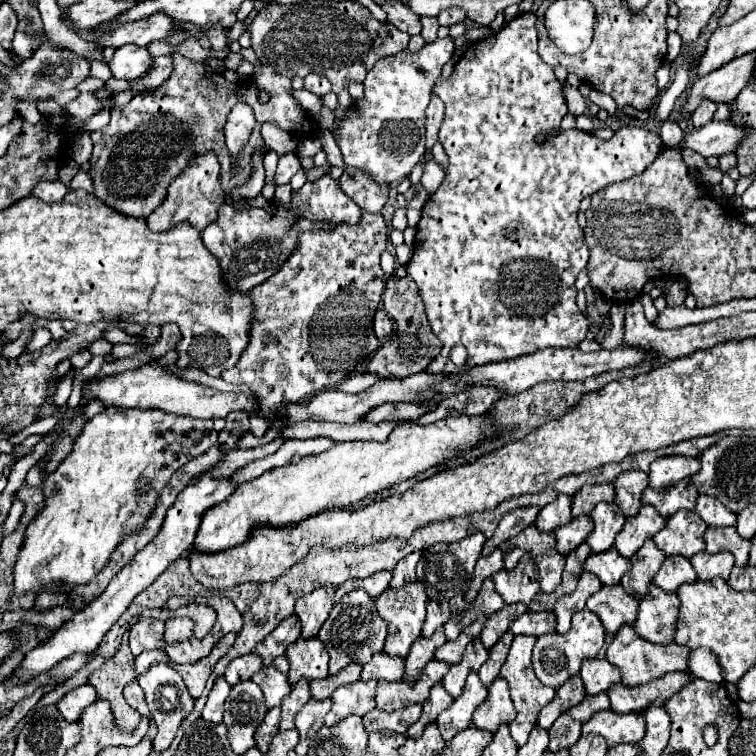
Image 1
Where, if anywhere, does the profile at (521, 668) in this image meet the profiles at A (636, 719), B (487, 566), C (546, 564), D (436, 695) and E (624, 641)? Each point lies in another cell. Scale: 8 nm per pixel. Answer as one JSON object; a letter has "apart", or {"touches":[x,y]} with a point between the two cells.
{"A":"apart","B":"apart","C":"apart","D":"apart","E":"apart"}

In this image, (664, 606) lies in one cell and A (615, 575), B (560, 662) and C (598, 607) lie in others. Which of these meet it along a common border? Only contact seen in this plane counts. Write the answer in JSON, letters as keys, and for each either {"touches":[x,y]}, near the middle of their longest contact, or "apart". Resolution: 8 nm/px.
{"A":"apart","B":"apart","C":{"touches":[637,613]}}

